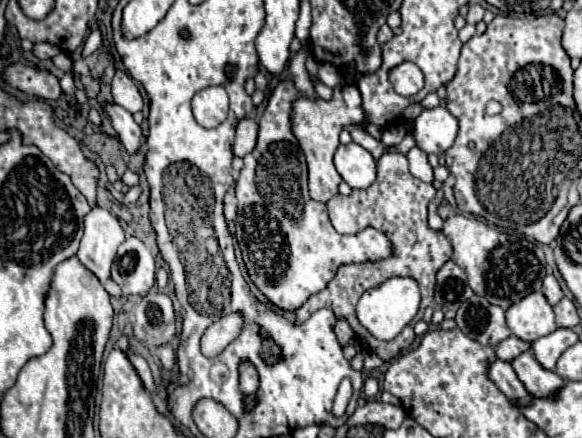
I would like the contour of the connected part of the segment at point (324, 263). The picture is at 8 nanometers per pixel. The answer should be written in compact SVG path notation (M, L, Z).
M282 80L270 100L268 106L260 118L260 132L256 148L244 156L244 168L240 170L240 178L236 182L236 198L238 198L238 218L236 218L236 240L242 250L242 258L248 270L250 280L256 284L256 288L280 310L298 310L312 294L326 288L326 284L336 276L336 270L344 264L354 262L376 262L384 260L392 252L392 244L384 232L378 232L376 228L364 228L362 232L354 236L338 234L330 220L326 206L322 202L316 202L308 194L308 170L302 150L298 148L298 142L294 140L294 134L290 132L290 112L292 102L298 98L298 90L292 80Z

